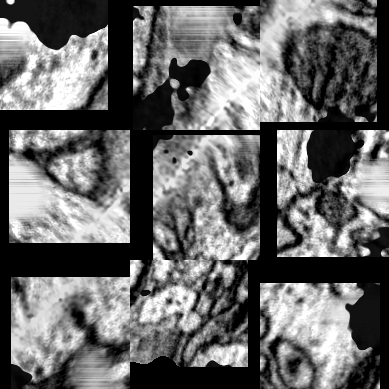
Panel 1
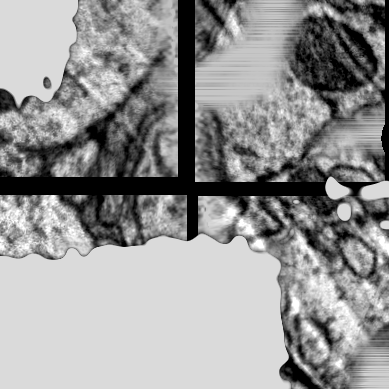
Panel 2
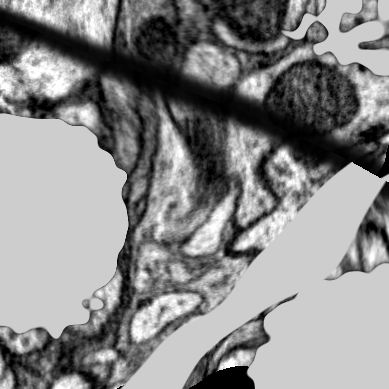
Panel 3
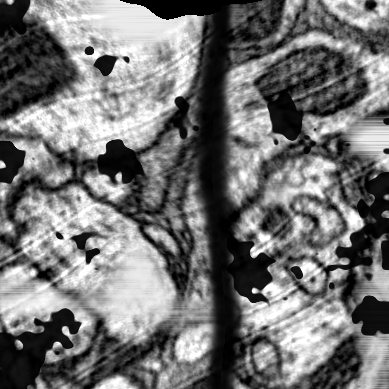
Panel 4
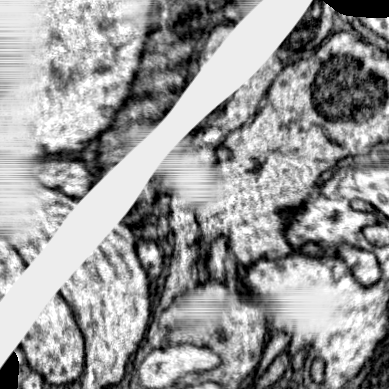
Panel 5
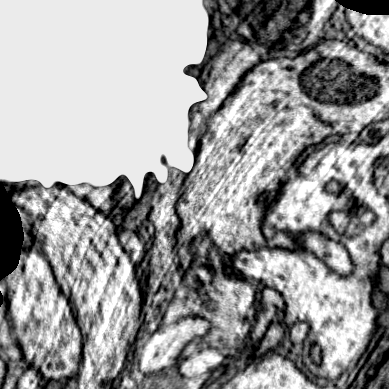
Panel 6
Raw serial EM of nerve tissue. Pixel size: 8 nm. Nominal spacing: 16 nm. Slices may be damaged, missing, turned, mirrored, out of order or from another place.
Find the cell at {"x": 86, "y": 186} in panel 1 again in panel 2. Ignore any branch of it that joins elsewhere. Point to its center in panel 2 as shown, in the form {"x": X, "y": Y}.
{"x": 74, "y": 165}

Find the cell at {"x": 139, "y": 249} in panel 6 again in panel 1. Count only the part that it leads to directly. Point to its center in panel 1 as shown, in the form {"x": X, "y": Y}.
{"x": 165, "y": 237}

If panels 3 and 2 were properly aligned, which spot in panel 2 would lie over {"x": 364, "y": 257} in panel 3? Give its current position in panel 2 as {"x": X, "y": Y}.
{"x": 341, "y": 247}

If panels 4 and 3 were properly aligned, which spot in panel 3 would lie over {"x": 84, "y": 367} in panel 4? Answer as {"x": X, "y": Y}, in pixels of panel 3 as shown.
{"x": 45, "y": 363}

